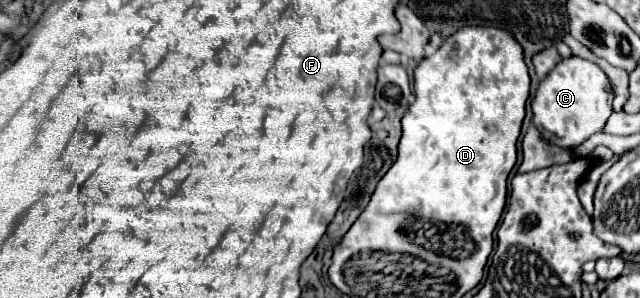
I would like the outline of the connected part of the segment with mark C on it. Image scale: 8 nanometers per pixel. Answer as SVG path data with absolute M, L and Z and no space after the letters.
M571 56L561 60L547 74L547 78L541 80L535 98L531 102L533 124L541 132L543 140L563 150L573 150L579 144L583 144L589 136L603 130L607 118L613 112L611 102L613 102L613 94L603 70L589 60Z

